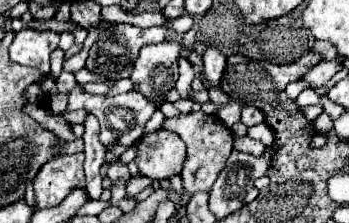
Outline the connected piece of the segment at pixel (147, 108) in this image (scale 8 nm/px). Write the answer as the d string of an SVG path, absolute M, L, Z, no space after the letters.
M77 84L69 93L68 105L66 111L73 111L84 107L88 113L96 115L96 119L100 121L100 143L102 145L110 145L114 139L120 141L120 145L130 147L132 143L136 143L140 139L140 135L144 133L144 125L148 123L148 119L154 115L156 107L152 101L148 101L142 93L130 91L130 93L122 93L122 95L90 95L81 91L81 86Z

